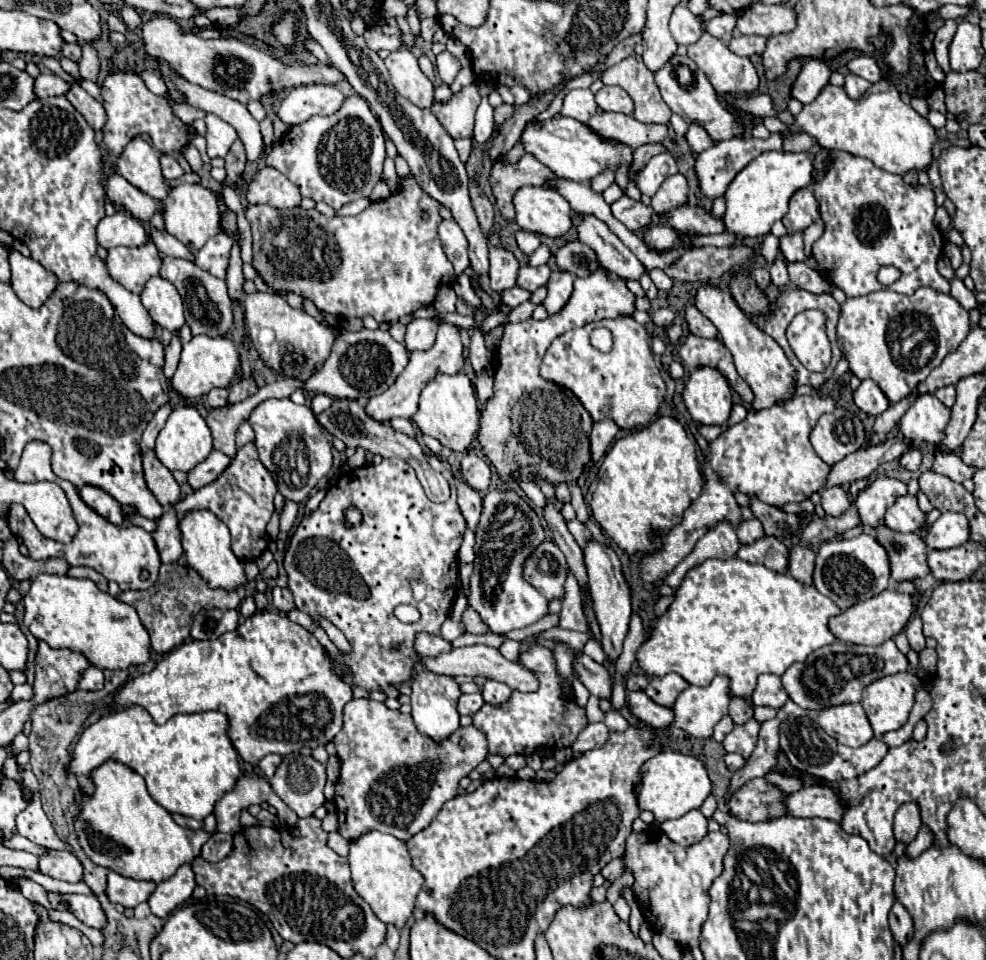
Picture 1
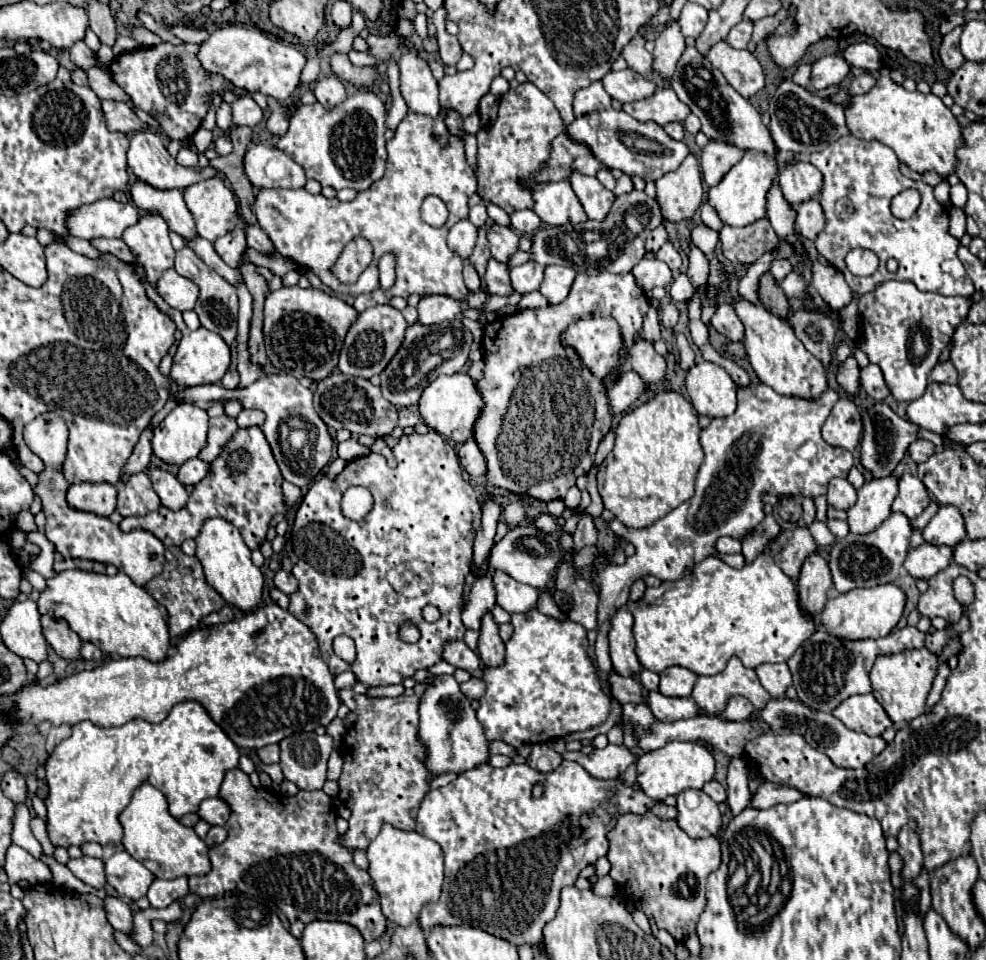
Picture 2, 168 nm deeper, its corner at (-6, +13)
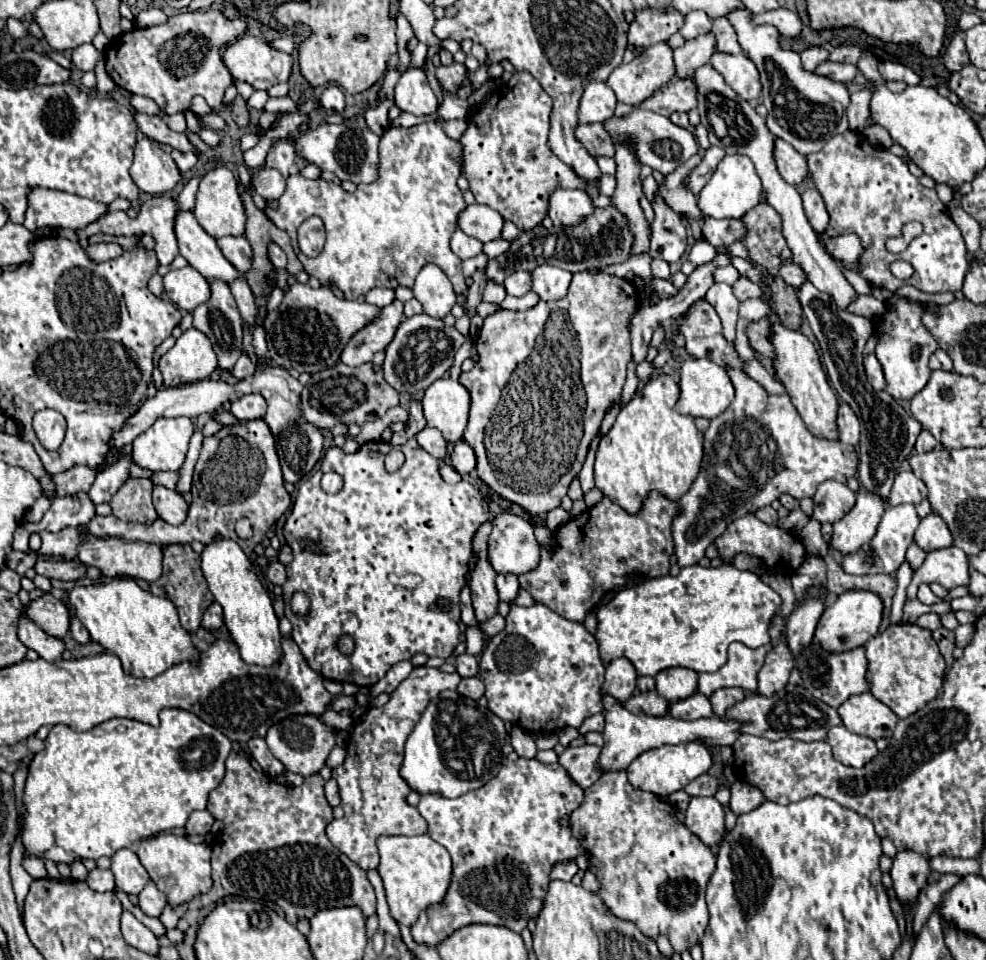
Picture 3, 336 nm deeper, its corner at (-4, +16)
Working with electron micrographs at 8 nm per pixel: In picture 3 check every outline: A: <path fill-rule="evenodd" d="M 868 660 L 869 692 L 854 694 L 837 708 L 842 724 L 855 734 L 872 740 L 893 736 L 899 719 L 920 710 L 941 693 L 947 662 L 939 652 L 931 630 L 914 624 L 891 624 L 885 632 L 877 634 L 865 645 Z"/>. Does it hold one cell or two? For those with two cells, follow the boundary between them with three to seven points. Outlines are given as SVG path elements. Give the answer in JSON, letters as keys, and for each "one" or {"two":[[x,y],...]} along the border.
{"A":{"two":[[869,693],[877,697],[898,719]]}}

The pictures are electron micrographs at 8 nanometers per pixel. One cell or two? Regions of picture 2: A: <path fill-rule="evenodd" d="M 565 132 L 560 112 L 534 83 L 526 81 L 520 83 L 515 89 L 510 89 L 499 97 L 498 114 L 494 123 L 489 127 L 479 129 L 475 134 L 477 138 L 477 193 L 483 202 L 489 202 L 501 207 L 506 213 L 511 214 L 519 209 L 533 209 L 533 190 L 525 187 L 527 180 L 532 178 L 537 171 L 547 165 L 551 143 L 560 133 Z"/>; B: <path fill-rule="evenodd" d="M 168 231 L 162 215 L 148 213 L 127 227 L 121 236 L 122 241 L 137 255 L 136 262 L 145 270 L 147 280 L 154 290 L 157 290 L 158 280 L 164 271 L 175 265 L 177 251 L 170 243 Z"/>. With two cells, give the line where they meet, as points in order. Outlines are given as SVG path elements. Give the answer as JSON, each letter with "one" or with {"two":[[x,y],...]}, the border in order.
{"A":"one","B":"one"}

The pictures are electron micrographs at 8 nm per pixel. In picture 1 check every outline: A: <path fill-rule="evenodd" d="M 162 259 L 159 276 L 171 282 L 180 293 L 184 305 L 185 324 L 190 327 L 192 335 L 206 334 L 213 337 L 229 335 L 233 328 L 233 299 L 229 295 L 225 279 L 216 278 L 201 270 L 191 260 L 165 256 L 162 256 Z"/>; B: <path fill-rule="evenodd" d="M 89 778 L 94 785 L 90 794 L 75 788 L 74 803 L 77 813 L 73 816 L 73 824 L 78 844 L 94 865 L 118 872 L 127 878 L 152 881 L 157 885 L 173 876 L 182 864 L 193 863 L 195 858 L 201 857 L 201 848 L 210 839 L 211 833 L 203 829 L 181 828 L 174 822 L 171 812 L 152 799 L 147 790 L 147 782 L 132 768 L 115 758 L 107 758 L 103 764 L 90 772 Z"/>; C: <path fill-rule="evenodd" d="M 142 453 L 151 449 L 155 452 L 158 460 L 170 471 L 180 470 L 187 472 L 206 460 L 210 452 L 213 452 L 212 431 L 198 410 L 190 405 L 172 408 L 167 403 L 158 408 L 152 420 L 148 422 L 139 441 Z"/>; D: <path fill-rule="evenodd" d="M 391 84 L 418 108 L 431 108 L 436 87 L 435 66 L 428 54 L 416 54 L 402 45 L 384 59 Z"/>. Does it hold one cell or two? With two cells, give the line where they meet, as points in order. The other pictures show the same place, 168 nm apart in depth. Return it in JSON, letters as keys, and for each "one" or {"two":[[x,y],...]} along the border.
{"A":"one","B":"one","C":{"two":[[173,408],[157,433],[153,449]]},"D":{"two":[[418,54],[417,62],[419,68],[435,82]]}}

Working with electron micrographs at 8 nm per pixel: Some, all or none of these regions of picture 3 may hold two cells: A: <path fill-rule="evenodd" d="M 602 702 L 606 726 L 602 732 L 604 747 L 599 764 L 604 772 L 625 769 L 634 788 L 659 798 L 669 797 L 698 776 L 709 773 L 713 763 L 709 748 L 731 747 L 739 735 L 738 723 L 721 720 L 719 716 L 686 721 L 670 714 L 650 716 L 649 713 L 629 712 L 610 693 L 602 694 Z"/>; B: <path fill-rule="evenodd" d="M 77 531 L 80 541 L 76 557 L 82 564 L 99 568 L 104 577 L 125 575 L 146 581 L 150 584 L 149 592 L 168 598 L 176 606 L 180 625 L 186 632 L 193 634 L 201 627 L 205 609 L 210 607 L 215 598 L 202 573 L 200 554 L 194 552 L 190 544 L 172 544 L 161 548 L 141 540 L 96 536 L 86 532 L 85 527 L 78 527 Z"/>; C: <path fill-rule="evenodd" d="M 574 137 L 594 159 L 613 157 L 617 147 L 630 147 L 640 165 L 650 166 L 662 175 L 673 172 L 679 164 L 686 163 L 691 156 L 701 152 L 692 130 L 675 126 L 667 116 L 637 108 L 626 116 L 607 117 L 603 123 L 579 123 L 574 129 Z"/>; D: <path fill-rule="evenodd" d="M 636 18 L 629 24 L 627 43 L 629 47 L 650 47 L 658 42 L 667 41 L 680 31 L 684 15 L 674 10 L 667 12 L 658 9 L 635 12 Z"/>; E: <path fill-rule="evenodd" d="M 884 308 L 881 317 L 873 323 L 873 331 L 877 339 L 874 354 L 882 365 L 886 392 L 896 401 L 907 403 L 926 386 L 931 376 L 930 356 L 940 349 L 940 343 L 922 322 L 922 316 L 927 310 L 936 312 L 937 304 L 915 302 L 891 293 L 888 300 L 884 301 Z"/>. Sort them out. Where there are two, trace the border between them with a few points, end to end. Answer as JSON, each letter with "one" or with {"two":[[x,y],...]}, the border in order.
{"A":{"two":[[708,748],[701,741],[697,740],[675,744],[666,743],[646,749],[624,768]]},"B":{"two":[[162,548],[162,571],[150,584]]},"C":{"two":[[603,123],[602,129],[616,147]]},"D":"one","E":"one"}

